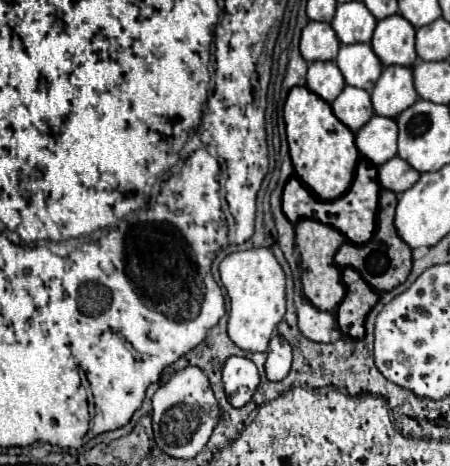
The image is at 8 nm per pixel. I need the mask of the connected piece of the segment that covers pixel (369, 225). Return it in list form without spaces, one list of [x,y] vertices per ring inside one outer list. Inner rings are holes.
[[[364,158],[358,162],[358,170],[356,170],[356,178],[350,186],[350,190],[336,198],[336,200],[320,200],[316,198],[296,176],[292,176],[284,188],[284,196],[282,196],[282,208],[284,214],[288,216],[290,222],[298,222],[304,218],[312,218],[324,224],[334,226],[336,230],[340,230],[350,242],[354,244],[364,244],[372,238],[374,228],[376,228],[376,212],[378,212],[378,194],[380,194],[380,186],[378,186],[378,170],[372,162],[366,162]]]

